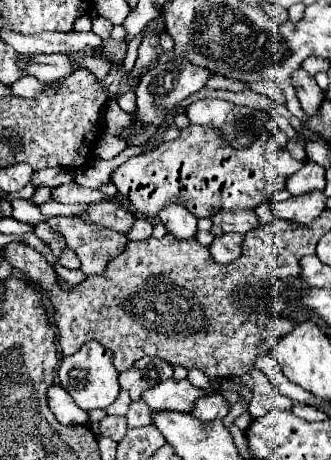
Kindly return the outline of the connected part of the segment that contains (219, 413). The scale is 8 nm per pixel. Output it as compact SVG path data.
M208 394L200 402L196 402L192 414L204 422L210 422L210 420L222 420L228 412L230 412L230 402L224 396Z

